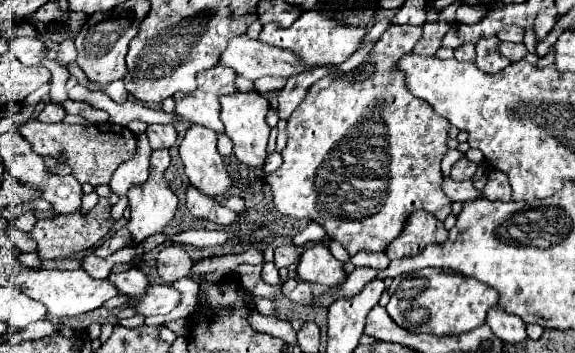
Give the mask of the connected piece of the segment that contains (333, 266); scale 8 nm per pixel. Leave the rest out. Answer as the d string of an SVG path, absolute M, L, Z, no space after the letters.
M305 243L297 263L297 275L307 283L321 285L337 285L341 277L347 277L343 263L331 255L325 243Z

